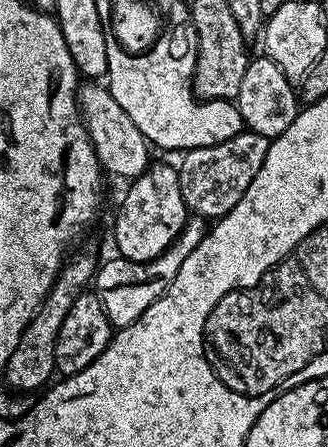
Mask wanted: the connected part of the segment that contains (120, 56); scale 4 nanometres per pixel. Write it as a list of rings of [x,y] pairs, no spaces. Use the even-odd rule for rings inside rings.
[[[116,39],[105,41],[109,53],[109,69],[105,86],[113,93],[117,105],[129,113],[133,125],[141,129],[152,148],[163,151],[189,152],[198,147],[215,146],[237,137],[244,130],[244,122],[236,104],[230,99],[204,99],[200,101],[191,85],[195,76],[197,53],[188,50],[173,59],[126,59],[125,49]]]

